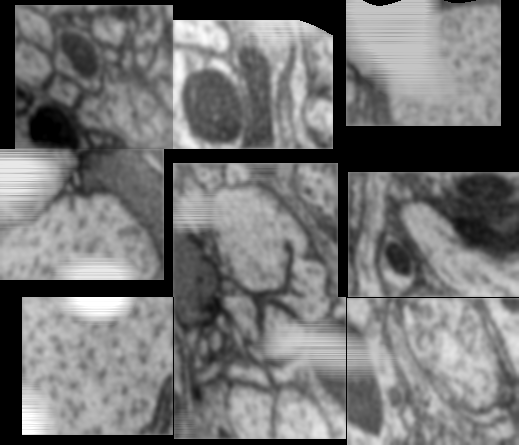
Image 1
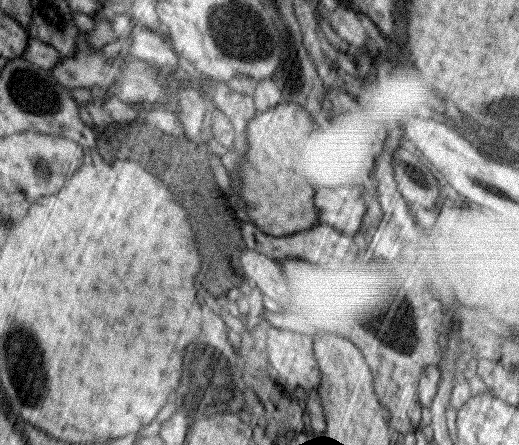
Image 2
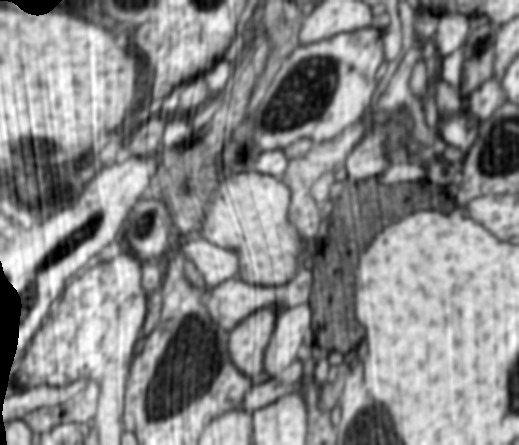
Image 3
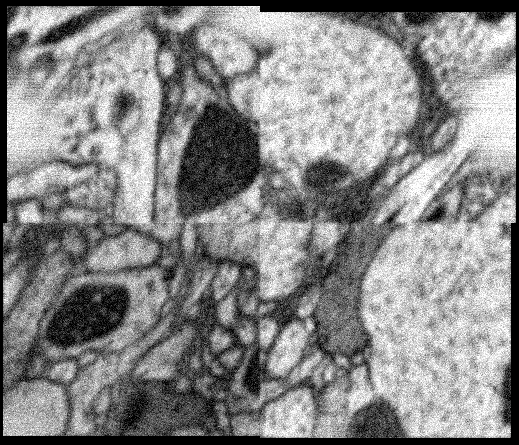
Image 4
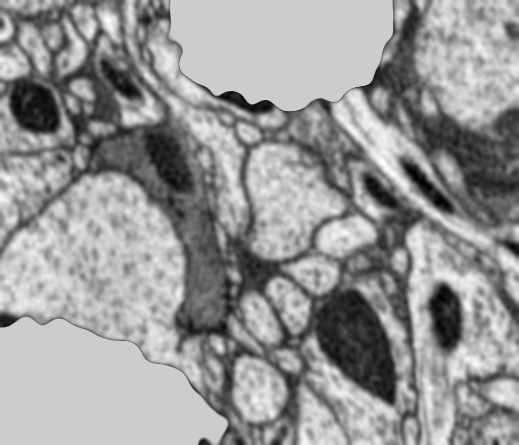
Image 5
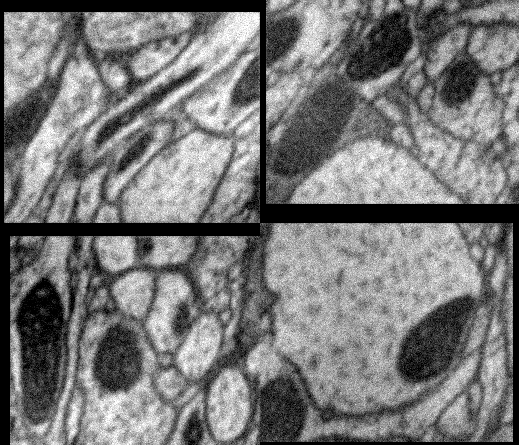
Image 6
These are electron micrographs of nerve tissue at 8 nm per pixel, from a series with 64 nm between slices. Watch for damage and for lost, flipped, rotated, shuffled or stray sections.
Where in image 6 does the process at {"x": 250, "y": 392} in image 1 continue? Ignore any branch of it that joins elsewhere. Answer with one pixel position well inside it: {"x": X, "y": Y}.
{"x": 228, "y": 403}

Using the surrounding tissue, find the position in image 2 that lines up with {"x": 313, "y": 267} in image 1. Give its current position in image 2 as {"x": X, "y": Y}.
{"x": 338, "y": 196}

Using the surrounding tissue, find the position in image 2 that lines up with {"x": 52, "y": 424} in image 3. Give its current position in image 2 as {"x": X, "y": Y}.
{"x": 512, "y": 362}

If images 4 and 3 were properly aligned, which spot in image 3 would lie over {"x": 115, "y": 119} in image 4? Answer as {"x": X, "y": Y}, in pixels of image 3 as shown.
{"x": 94, "y": 344}

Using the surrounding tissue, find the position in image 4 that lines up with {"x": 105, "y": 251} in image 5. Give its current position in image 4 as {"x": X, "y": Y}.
{"x": 437, "y": 269}

